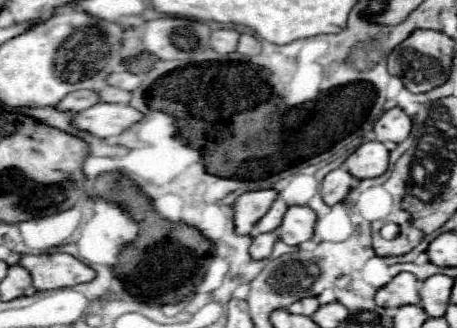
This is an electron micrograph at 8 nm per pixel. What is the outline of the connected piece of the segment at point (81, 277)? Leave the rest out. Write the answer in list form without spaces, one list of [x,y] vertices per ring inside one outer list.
[[[63,252],[23,256],[19,264],[31,272],[35,290],[55,290],[75,286],[81,282],[89,282],[97,276],[97,272],[91,266]]]

